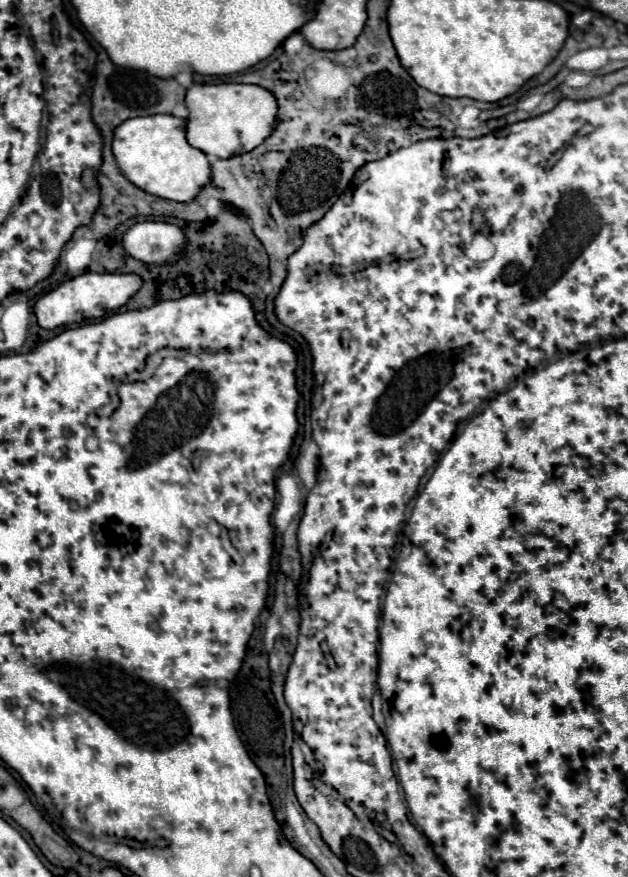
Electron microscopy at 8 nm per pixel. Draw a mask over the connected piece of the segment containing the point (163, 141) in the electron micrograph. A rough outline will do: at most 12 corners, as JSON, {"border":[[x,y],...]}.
{"border":[[148,115],[114,131],[120,171],[180,203],[212,181],[184,119]]}

